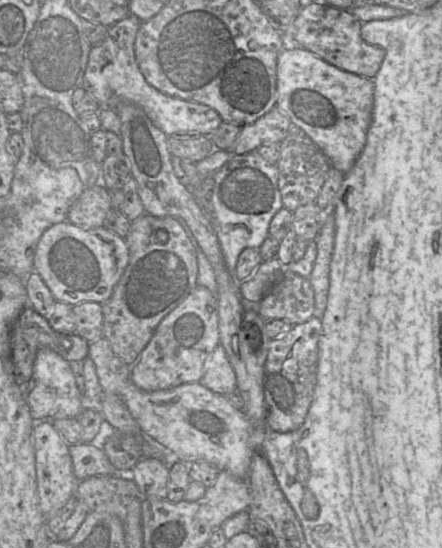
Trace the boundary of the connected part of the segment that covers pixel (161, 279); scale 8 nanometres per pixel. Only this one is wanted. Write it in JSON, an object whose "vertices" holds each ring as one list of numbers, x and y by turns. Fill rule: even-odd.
{"vertices":[[145,212,131,222,125,241,129,250,129,263,112,296,102,304,103,337,109,341,113,352,126,365,132,366,149,343,161,320,181,304,197,286,198,263,194,246,179,220,174,217,155,217],[158,230,165,230,168,233,166,243,155,242,155,233]]}

